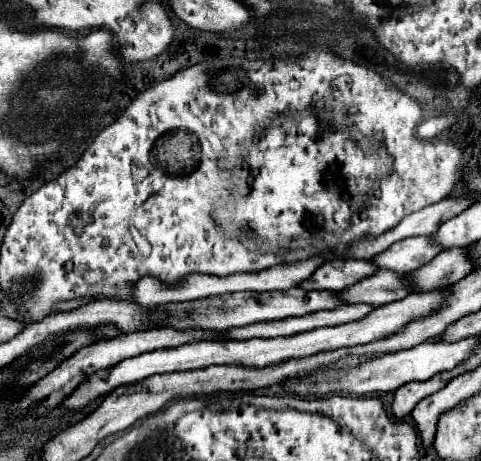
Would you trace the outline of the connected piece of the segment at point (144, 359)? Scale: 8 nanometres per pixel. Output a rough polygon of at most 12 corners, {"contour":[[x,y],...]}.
{"contour":[[442,288],[360,320],[284,338],[204,340],[90,374],[62,400],[82,410],[142,378],[212,364],[268,366],[356,346],[436,310]]}

